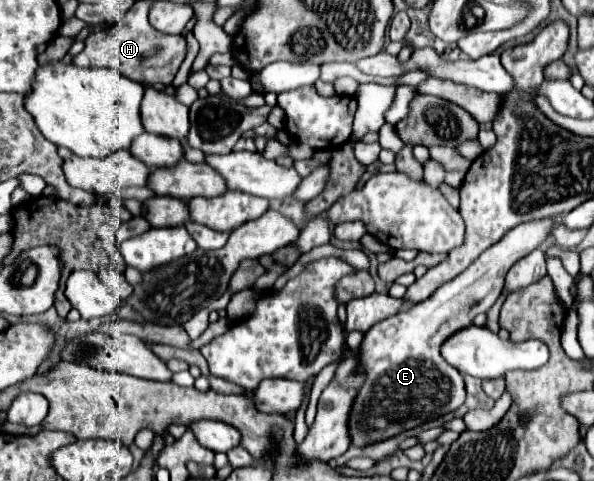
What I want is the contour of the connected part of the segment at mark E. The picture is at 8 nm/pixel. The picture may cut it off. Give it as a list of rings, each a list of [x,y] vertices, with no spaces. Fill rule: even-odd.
[[[552,218],[518,224],[502,240],[478,256],[462,274],[440,286],[428,300],[396,312],[374,324],[364,334],[358,348],[358,372],[366,376],[348,416],[352,446],[364,448],[388,440],[400,432],[412,430],[432,418],[458,410],[464,400],[464,378],[440,356],[440,344],[446,336],[472,324],[474,316],[486,312],[502,292],[506,272],[520,258],[536,250],[550,236]]]

